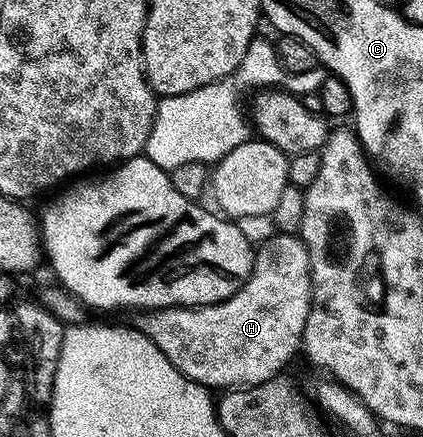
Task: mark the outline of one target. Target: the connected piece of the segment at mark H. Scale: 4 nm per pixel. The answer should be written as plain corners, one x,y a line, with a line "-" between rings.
273,232
253,255
251,276
227,300
210,306
168,306
136,315
136,329
140,330
171,360
175,369
200,386
240,388
263,384
278,377
281,370
302,349
301,337
307,324
309,307
313,305
313,281
309,271
309,253
296,233

